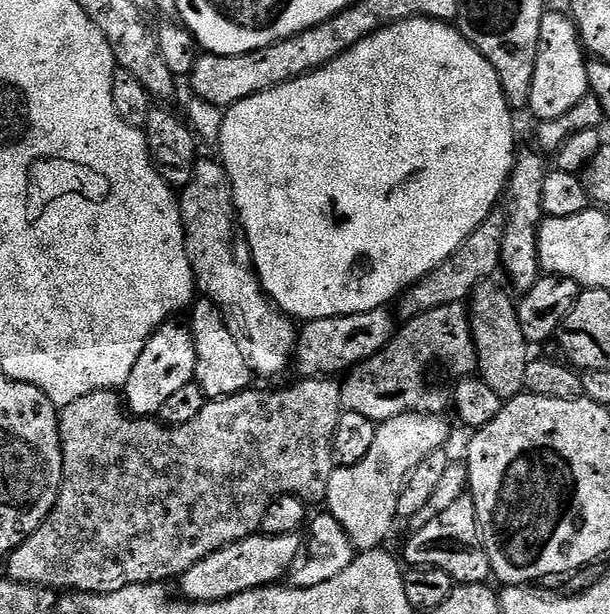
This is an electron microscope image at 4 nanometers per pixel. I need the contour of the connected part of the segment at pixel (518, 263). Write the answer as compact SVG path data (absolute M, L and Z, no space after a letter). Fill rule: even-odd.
M530 147L522 153L520 150L516 154L513 172L509 175L509 184L505 186L503 194L505 230L501 248L501 269L509 276L509 281L517 288L518 294L531 291L531 287L535 287L535 283L543 275L541 260L537 254L537 240L541 223L546 218L543 211L543 183L547 172L544 159L546 160L536 148Z

